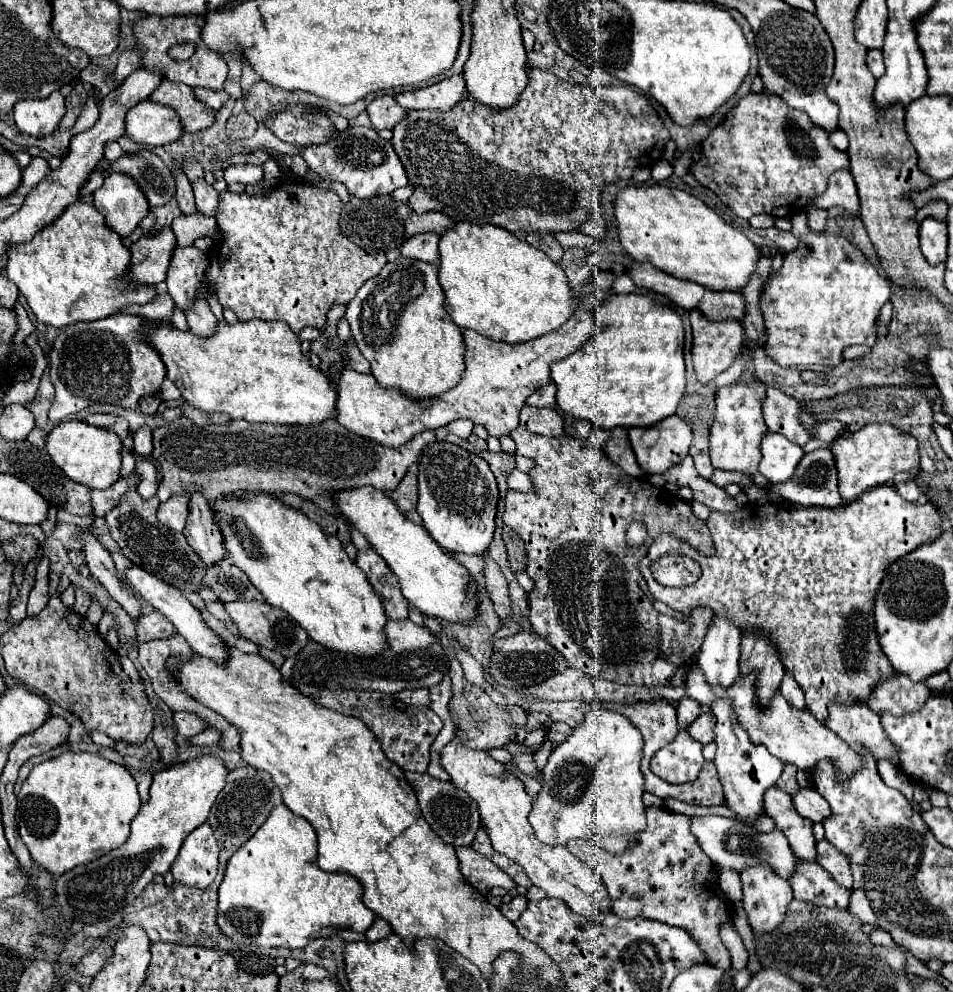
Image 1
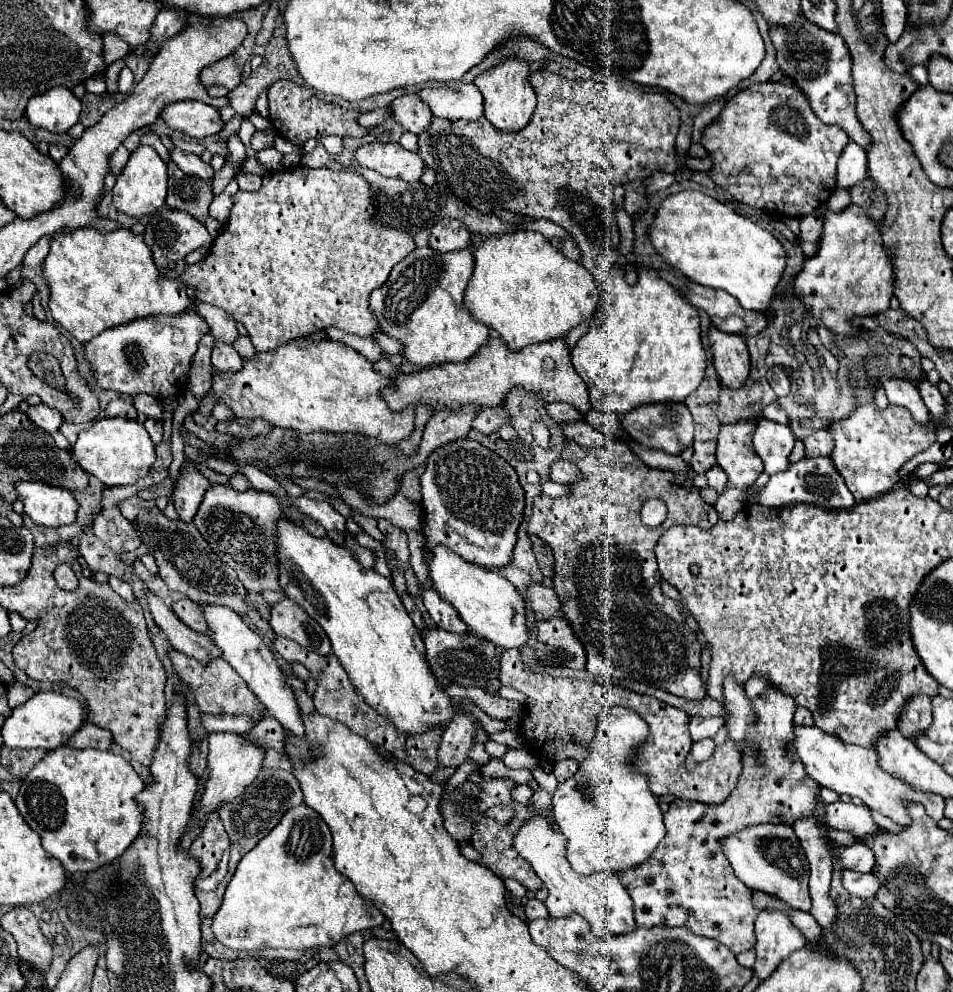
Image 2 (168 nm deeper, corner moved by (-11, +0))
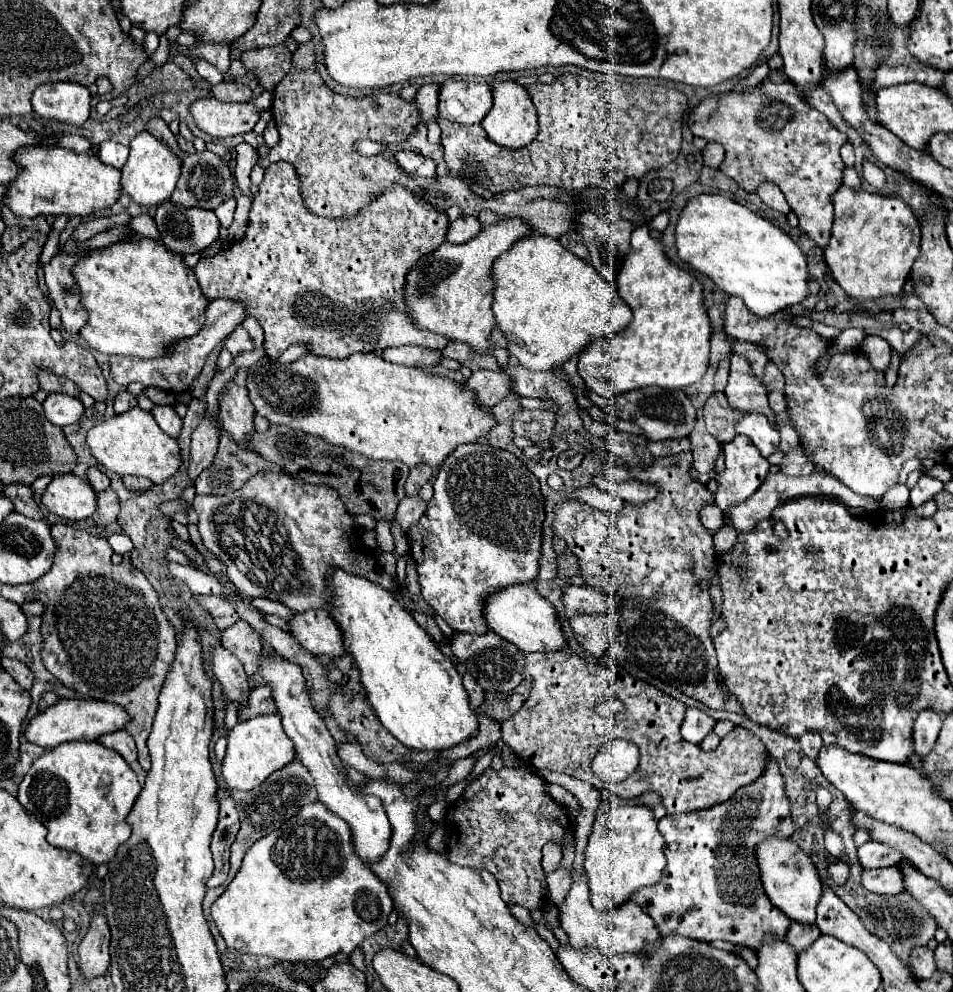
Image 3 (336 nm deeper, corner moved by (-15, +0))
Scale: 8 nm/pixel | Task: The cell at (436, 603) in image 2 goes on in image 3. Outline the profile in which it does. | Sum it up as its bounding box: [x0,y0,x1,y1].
[407,443,545,633]

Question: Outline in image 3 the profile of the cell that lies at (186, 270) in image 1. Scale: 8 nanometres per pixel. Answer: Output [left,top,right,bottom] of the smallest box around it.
[225,325,253,355]

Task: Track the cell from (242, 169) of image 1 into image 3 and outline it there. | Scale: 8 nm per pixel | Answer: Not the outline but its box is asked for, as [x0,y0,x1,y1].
[215,199,235,227]

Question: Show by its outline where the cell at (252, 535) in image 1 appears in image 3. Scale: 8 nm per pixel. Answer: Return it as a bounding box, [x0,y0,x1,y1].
[327,569,479,751]

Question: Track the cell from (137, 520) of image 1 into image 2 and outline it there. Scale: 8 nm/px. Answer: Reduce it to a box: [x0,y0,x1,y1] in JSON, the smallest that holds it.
[119,497,275,639]

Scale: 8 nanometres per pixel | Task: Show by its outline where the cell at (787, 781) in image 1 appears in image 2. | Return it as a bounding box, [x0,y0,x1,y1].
[619,675,819,955]

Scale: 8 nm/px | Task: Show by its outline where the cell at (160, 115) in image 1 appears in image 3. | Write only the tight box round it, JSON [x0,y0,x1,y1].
[191,91,273,139]

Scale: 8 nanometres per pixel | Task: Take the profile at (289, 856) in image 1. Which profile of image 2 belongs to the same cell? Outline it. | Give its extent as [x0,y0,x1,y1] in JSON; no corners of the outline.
[213,805,385,951]

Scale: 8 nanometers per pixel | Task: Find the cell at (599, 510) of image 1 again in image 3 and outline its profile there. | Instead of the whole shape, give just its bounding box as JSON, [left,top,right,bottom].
[553,451,745,715]

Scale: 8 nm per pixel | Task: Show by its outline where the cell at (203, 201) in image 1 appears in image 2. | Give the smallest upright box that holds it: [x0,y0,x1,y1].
[171,149,213,183]

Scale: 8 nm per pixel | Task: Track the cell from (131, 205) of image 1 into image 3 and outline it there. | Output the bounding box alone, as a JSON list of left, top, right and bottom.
[121,131,181,205]

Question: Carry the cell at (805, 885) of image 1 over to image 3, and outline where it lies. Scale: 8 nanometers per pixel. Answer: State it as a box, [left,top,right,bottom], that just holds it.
[863,865,905,895]

